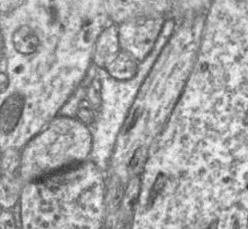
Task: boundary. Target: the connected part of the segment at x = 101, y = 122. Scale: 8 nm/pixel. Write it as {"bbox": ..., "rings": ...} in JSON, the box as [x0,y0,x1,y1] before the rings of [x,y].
{"bbox":[89,18,176,173],"rings":[[[166,18],[154,46],[149,54],[142,61],[138,62],[137,72],[132,78],[128,80],[118,80],[110,76],[106,69],[100,67],[97,69],[97,78],[101,81],[102,104],[100,109],[96,112],[95,121],[89,126],[93,137],[92,151],[89,159],[104,173],[106,173],[110,167],[110,161],[118,134],[136,95],[175,28],[176,21],[173,18]]]}

